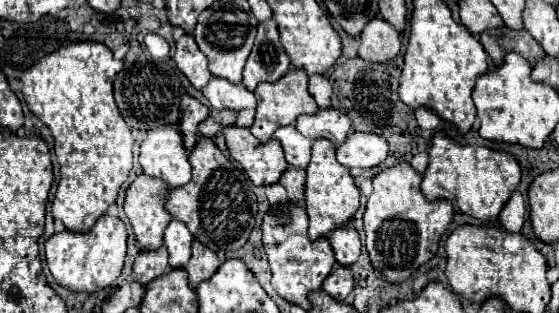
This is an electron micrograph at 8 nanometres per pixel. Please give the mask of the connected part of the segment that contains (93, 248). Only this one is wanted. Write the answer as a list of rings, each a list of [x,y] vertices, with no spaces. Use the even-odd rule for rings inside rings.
[[[102,215],[88,233],[54,233],[46,241],[46,263],[54,281],[74,293],[94,293],[110,287],[124,267],[126,227],[118,217]]]

